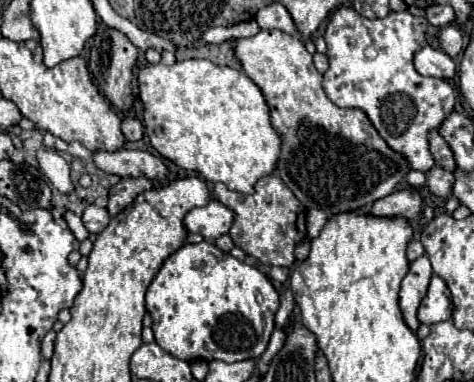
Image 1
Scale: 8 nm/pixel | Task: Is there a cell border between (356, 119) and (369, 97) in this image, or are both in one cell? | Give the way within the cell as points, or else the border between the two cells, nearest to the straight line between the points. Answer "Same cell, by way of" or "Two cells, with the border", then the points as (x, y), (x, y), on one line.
Two cells, with the border (326, 93), (326, 96), (336, 106), (341, 106), (342, 108), (361, 108), (368, 115), (374, 128), (378, 130), (380, 136), (388, 144)

